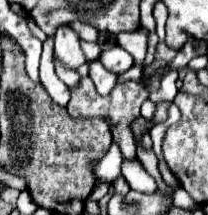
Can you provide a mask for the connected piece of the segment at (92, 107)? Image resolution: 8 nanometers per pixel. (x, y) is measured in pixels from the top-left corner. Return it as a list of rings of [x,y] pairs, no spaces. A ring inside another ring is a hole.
[[[84,77],[80,87],[72,91],[72,99],[68,103],[68,113],[70,117],[74,119],[90,119],[90,117],[100,117],[100,119],[106,119],[110,121],[110,131],[112,131],[112,137],[114,137],[114,143],[120,147],[122,151],[122,157],[124,159],[136,159],[136,137],[132,133],[132,123],[140,117],[140,107],[142,103],[148,99],[148,93],[144,91],[144,87],[136,81],[124,81],[124,83],[118,83],[114,87],[114,91],[106,97],[98,95],[96,87],[92,85],[92,79]]]

